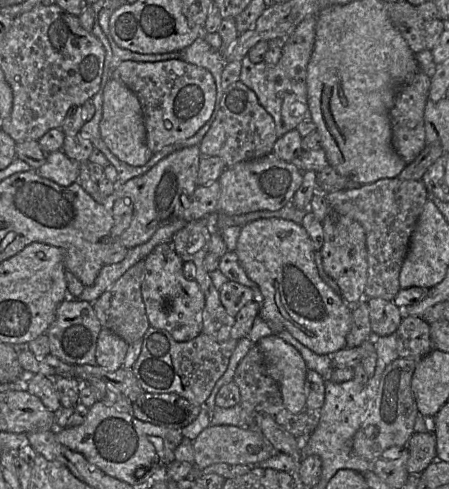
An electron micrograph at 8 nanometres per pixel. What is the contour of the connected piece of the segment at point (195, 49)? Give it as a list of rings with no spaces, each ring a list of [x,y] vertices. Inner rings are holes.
[[[197,38],[190,46],[181,50],[180,60],[207,69],[214,77],[216,84],[216,104],[214,112],[218,113],[221,103],[222,72],[226,59],[219,50],[213,49],[203,38]]]

